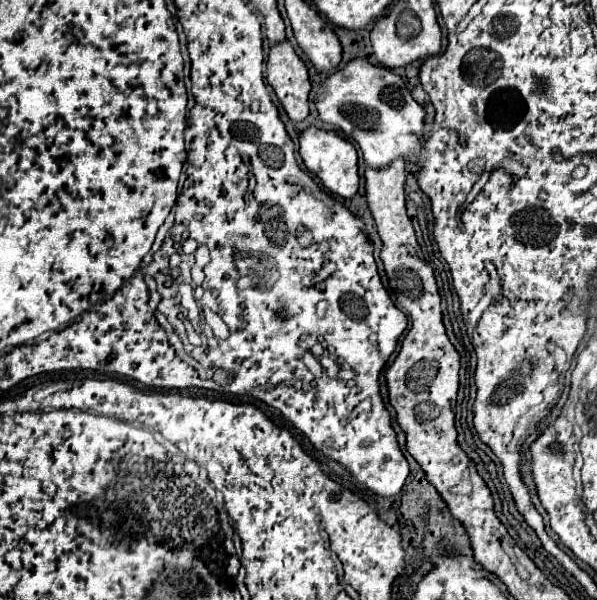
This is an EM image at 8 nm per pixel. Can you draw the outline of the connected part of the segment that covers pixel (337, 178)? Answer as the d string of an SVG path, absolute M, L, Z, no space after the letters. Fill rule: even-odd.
M310 126L300 132L298 144L300 144L298 152L304 160L304 166L320 178L320 182L326 186L326 190L330 190L332 194L336 194L340 198L352 198L358 192L358 182L360 182L358 164L356 164L358 156L356 156L356 148L348 140L344 140L336 132Z

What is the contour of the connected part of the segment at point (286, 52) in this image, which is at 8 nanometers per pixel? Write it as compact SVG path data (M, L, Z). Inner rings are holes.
M288 40L272 46L268 54L268 82L282 102L286 114L294 122L302 122L308 116L310 80L304 60L294 52Z

